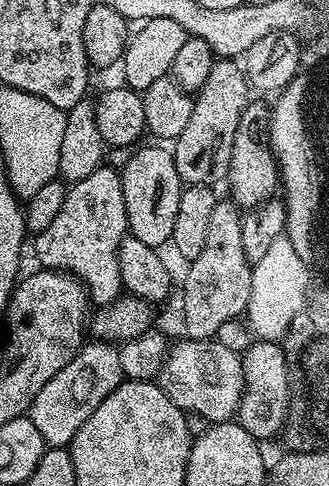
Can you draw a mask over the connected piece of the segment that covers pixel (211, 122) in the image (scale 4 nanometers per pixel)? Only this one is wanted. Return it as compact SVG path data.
M233 59L214 60L207 83L195 94L191 120L175 138L177 149L172 150L175 167L185 185L216 186L217 181L224 182L228 178L235 131L250 100L251 86L244 68Z

